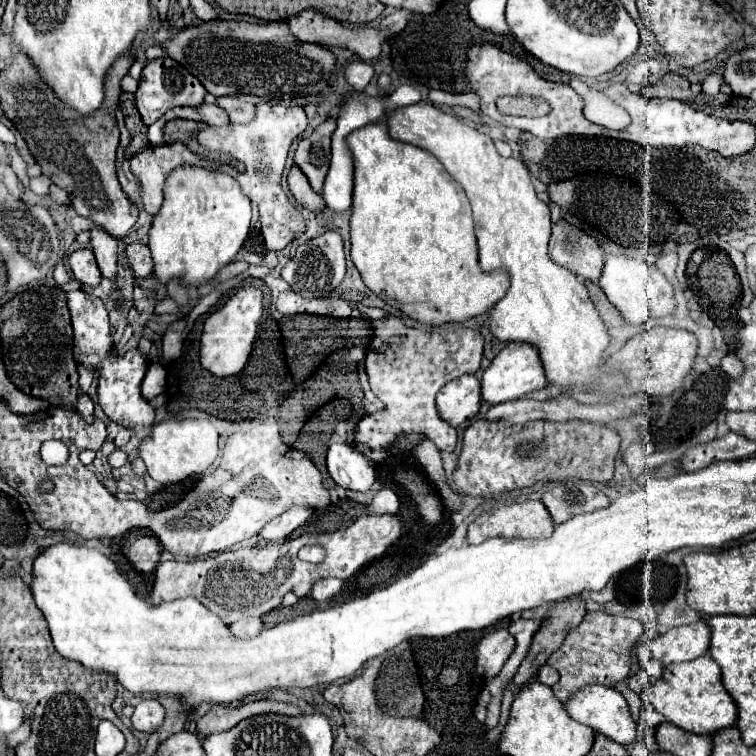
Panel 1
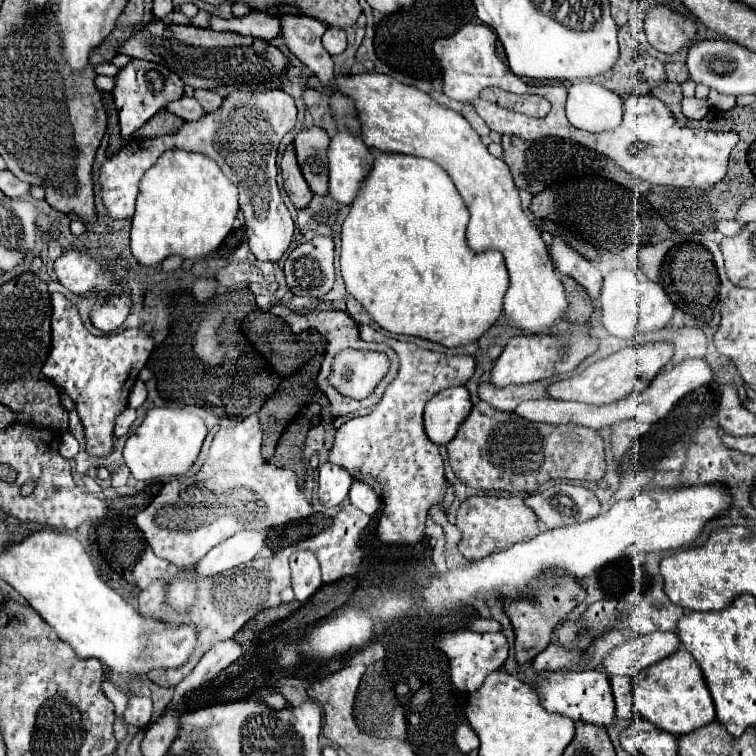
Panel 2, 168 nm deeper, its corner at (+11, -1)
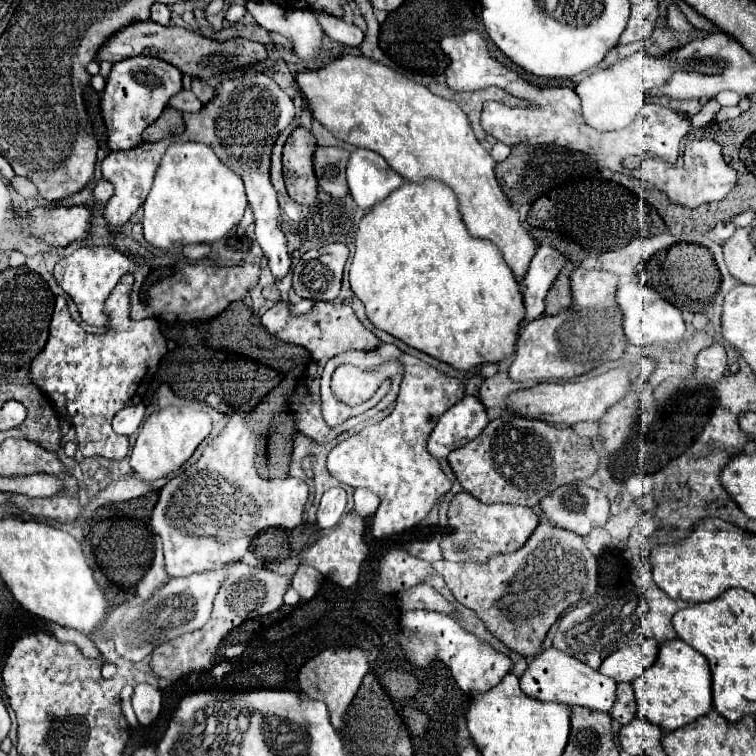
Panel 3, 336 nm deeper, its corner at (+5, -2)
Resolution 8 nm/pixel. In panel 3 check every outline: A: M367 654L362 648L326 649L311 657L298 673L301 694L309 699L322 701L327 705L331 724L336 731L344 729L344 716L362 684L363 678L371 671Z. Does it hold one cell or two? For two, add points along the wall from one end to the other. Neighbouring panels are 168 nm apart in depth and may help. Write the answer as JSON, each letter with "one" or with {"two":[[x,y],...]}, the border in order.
{"A":"one"}

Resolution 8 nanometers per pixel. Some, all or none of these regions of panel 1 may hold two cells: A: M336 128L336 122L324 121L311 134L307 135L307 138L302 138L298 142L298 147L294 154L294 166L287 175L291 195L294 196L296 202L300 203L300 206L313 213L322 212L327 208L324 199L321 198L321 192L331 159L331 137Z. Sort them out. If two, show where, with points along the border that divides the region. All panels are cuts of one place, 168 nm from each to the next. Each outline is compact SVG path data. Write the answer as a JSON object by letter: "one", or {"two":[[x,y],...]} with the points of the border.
{"A":{"two":[[294,165],[303,174],[308,184],[316,192],[320,193]]}}

